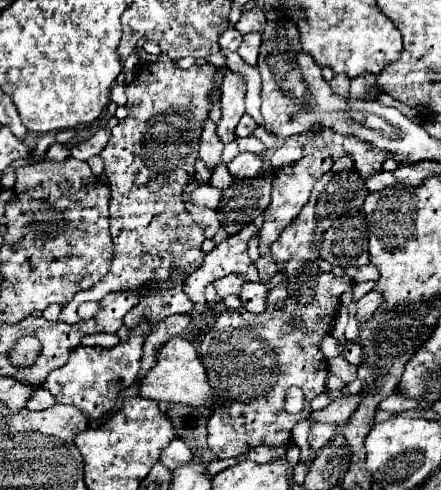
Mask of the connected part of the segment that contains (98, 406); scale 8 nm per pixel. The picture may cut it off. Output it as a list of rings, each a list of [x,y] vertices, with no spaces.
[[[142,318],[136,328],[132,328],[130,338],[126,342],[116,344],[114,348],[90,348],[90,346],[78,346],[70,352],[70,358],[64,366],[52,370],[42,384],[42,388],[50,390],[58,404],[70,404],[80,408],[88,418],[100,418],[108,414],[114,406],[118,396],[136,384],[138,372],[140,372],[140,358],[142,358],[142,346],[146,336],[150,334],[152,324],[148,318]]]

